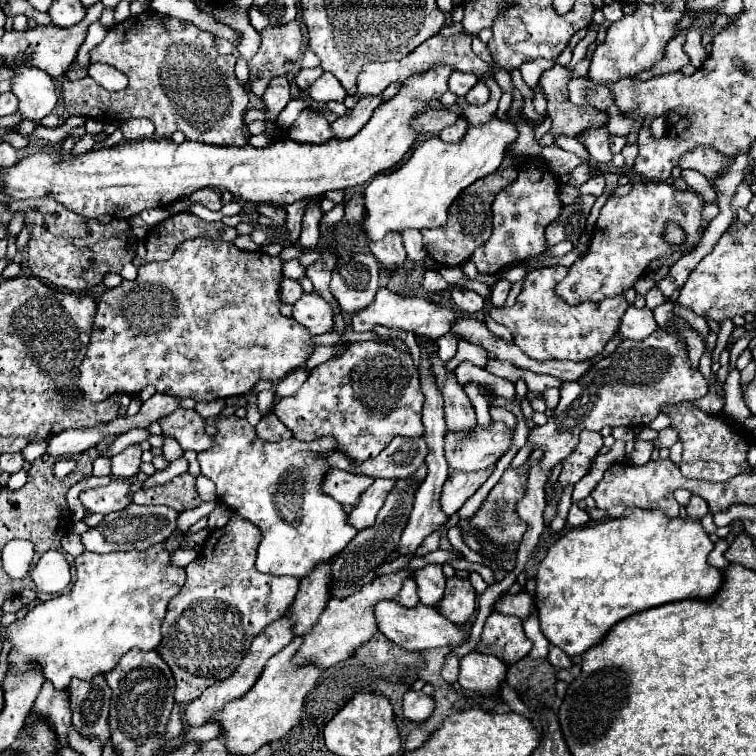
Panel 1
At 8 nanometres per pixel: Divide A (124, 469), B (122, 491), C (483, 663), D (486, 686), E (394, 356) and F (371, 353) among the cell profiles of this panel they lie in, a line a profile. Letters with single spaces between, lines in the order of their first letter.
A
B
C D
E F

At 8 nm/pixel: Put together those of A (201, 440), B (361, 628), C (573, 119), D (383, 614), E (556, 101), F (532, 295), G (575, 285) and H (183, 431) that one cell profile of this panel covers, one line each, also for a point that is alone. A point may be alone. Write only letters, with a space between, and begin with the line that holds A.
A H
B
C E
D
F
G

